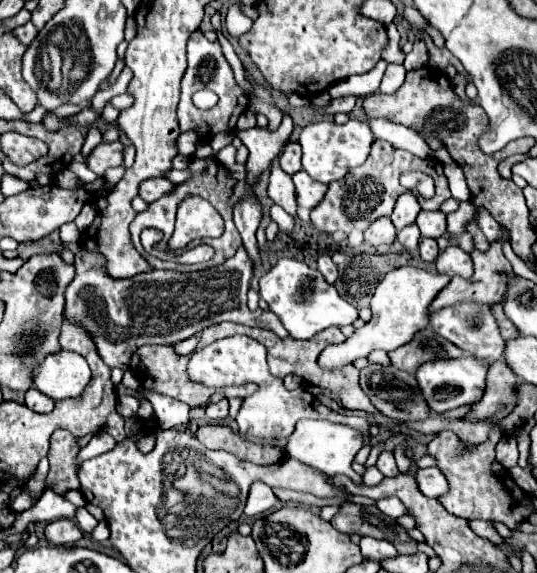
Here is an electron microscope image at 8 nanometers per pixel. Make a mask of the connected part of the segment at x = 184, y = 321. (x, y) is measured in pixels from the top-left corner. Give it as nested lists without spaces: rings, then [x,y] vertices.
[[[79,246],[75,268],[77,274],[65,290],[65,316],[69,316],[67,320],[71,324],[83,328],[91,336],[99,356],[111,368],[117,366],[125,370],[131,354],[143,344],[175,344],[225,320],[243,326],[259,326],[281,338],[289,336],[273,312],[251,312],[247,308],[253,264],[249,264],[243,246],[225,264],[205,272],[181,274],[151,270],[141,272],[135,278],[119,280],[107,274],[107,260],[101,252]]]

